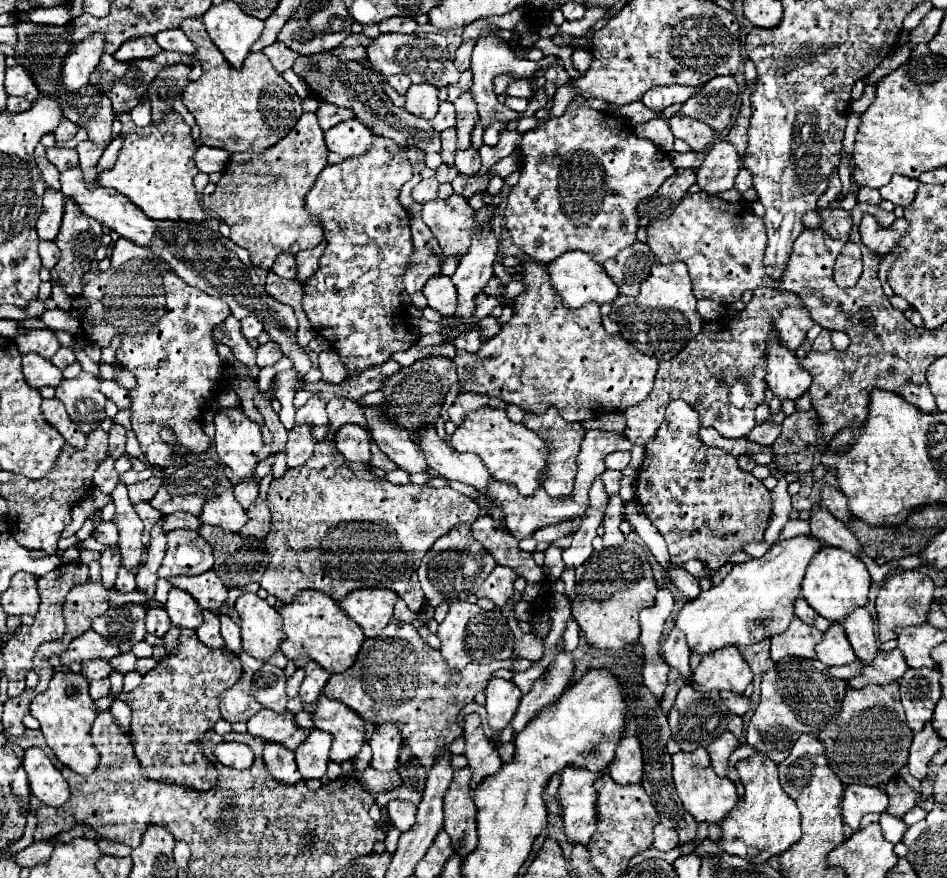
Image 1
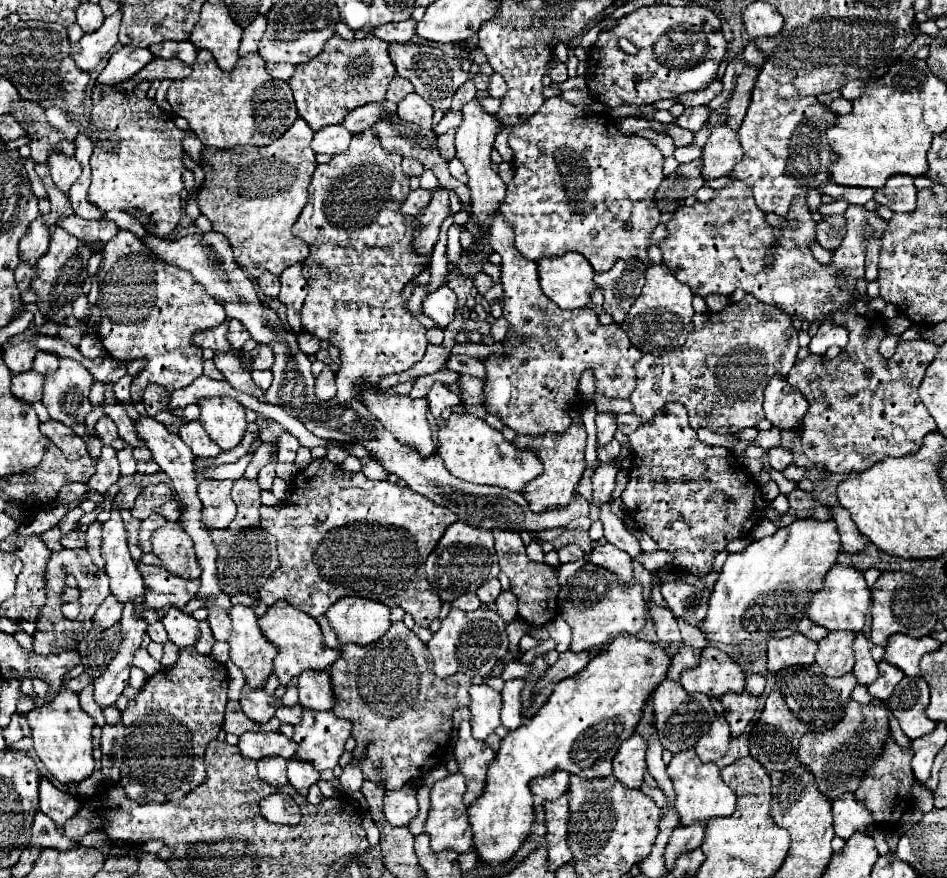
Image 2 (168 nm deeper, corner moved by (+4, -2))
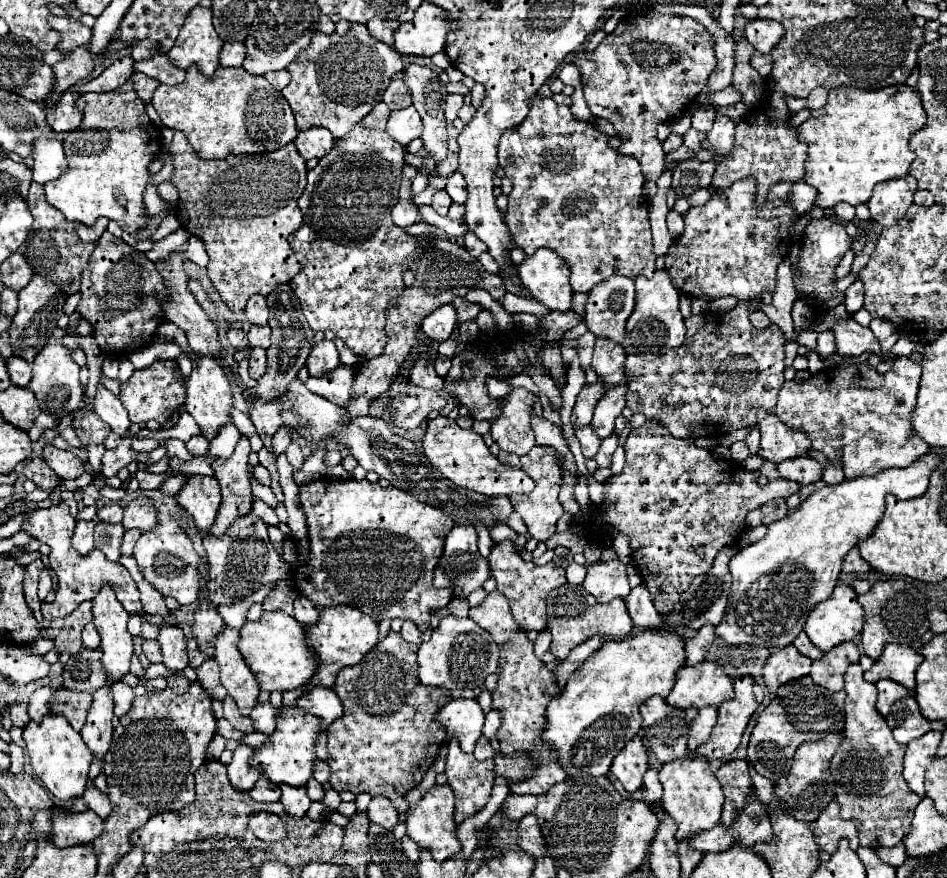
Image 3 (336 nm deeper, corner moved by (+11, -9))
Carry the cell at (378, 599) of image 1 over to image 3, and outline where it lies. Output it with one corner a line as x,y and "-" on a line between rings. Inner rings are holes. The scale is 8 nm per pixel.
335,605
335,607
323,607
319,609
319,613
321,615
317,623
305,627
305,643
317,653
317,671
305,685
305,689
313,689
317,685
333,689
337,673
345,667
357,665
377,645
379,625
375,619
361,613
359,609
349,605

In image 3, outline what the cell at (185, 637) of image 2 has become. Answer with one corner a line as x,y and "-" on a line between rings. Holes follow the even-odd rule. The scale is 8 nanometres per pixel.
169,625
169,627
163,627
159,631
159,637
157,637
159,645
161,645
161,653
163,653
163,665
173,671
173,673
181,673
189,661
187,661
187,639
185,639
185,633
181,627
175,627
175,625

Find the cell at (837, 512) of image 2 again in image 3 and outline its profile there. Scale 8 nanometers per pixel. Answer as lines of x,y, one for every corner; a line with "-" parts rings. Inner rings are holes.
855,547
855,549
853,549
853,551
849,551
849,555
845,557
843,571
845,571
845,573
869,573
869,571
871,571
871,567
861,559
859,549

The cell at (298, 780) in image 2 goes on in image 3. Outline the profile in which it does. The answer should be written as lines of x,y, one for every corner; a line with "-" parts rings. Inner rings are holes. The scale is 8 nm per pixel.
281,787
281,803
287,815
291,817
303,817
311,805
311,799
307,797
305,787

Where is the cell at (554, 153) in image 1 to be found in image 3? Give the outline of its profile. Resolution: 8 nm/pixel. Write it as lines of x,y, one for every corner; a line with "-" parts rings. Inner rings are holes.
529,97
529,113
521,125
505,131
497,145
499,165
505,175
513,181
509,195
507,227
513,241
527,253
533,255
539,247
553,249
571,269
571,289
575,293
591,291
597,283
611,275
623,277
653,277
655,253
649,229
647,207
649,201
643,195
645,177
635,159
615,155
615,149
607,145
607,135
597,131
589,121
575,119
567,105
555,103
551,97

